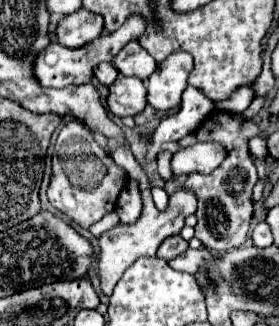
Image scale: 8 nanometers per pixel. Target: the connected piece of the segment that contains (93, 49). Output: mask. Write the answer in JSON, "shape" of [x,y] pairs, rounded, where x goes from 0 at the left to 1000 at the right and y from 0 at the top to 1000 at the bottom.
{"shape":[[[470,49],[419,98],[405,104],[376,104],[355,110],[341,123],[326,123],[319,135],[305,135],[297,147],[233,147],[219,135],[176,135],[168,147],[154,147],[125,190],[118,190],[118,233],[133,239],[140,258],[154,258],[161,270],[233,270],[247,258],[312,258],[333,239],[333,209],[362,190],[405,190],[405,178],[419,172],[419,160],[462,129],[462,123],[491,123],[491,110],[505,110],[505,92],[520,92],[520,61],[505,61],[505,49]]]}

